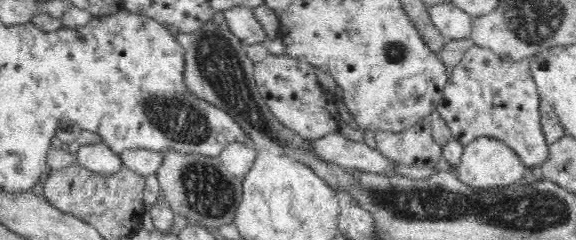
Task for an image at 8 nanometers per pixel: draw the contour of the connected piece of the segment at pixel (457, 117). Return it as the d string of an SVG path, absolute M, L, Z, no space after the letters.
M474 45L453 67L436 112L447 123L452 138L464 148L479 138L503 142L526 168L542 166L549 158L539 114L539 93L527 58L510 61L487 48Z

